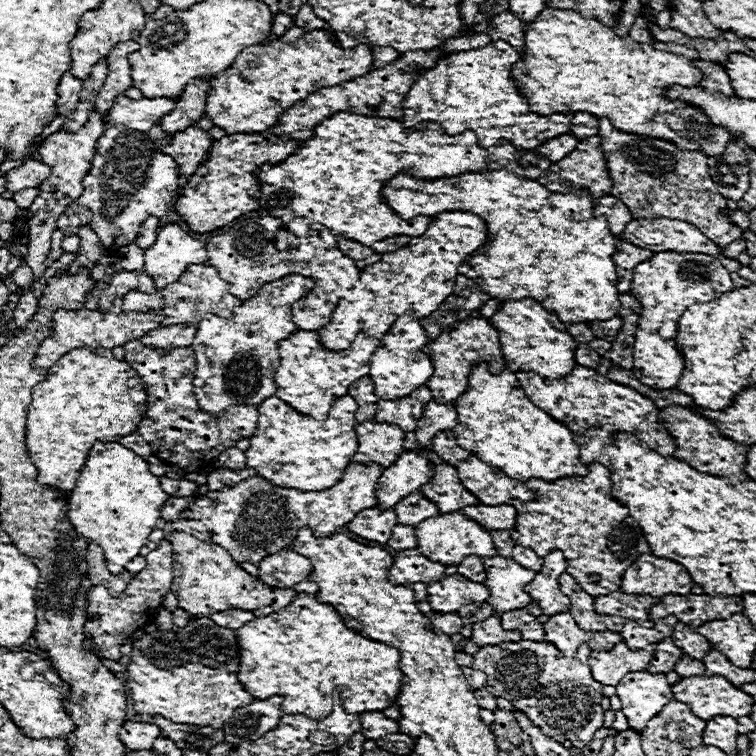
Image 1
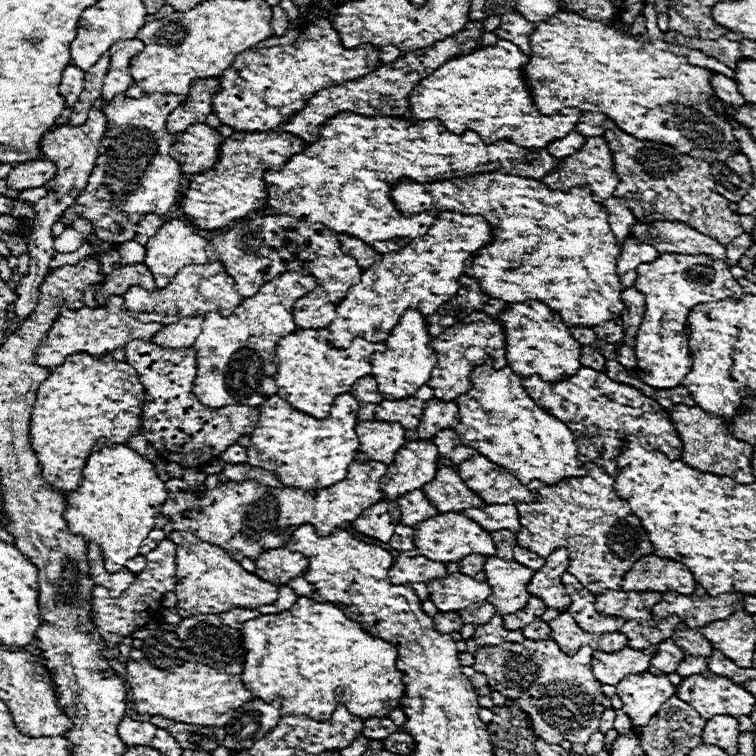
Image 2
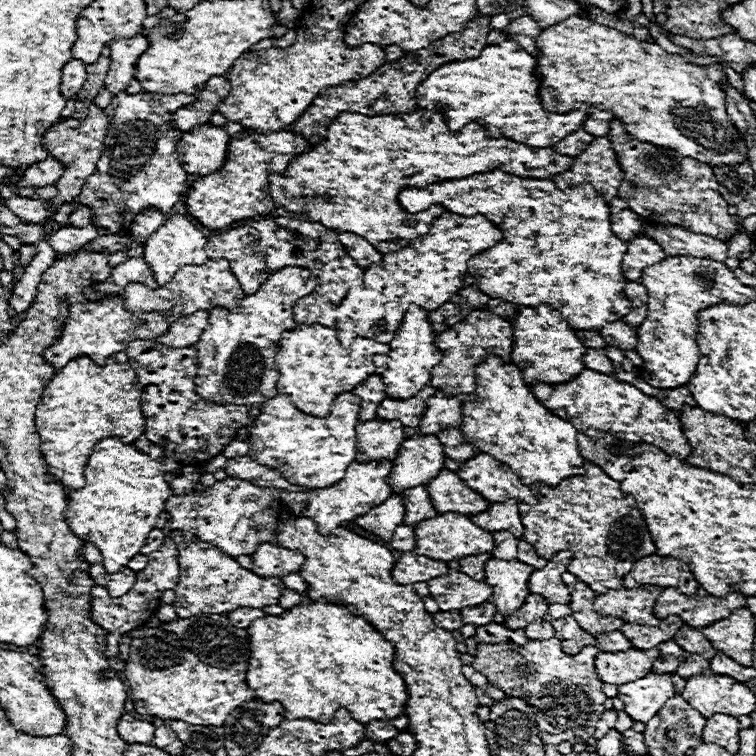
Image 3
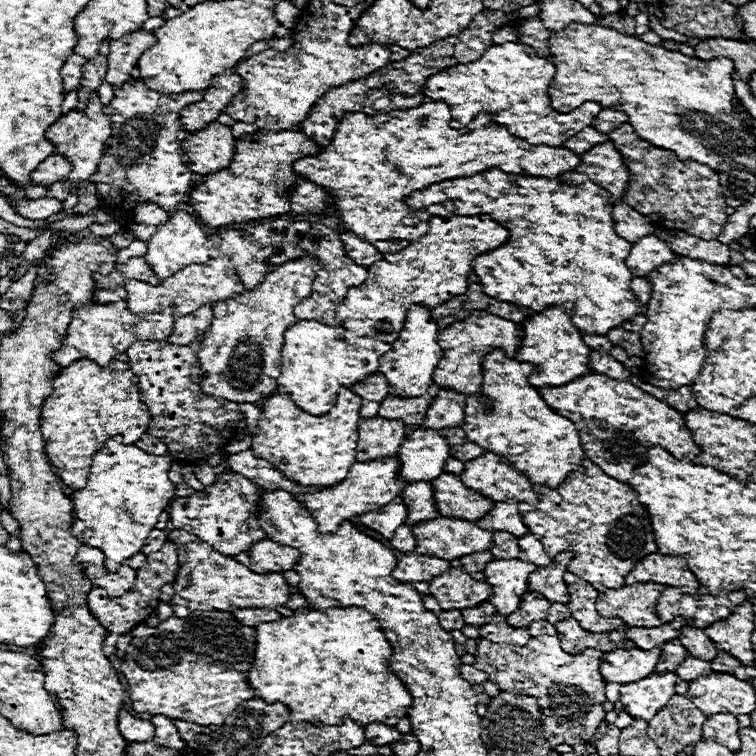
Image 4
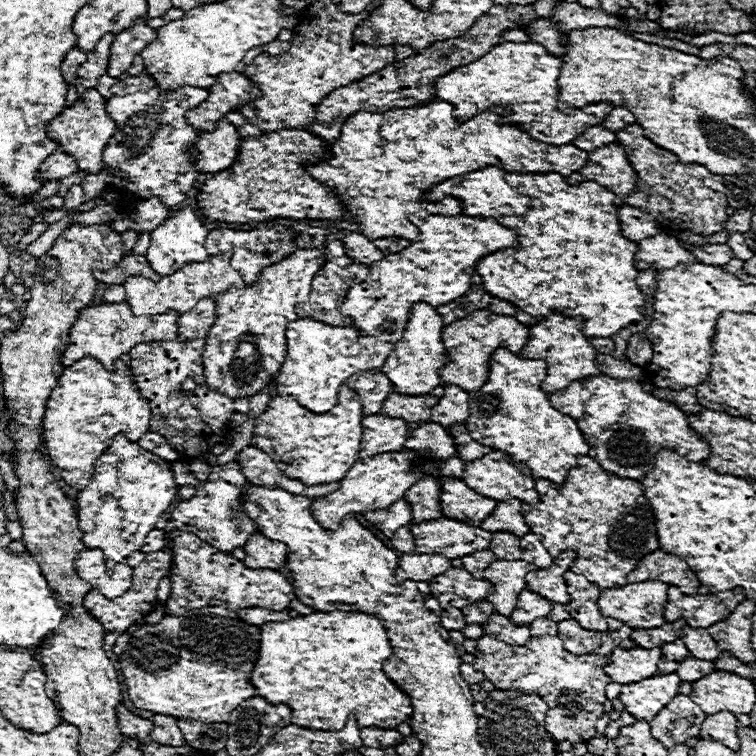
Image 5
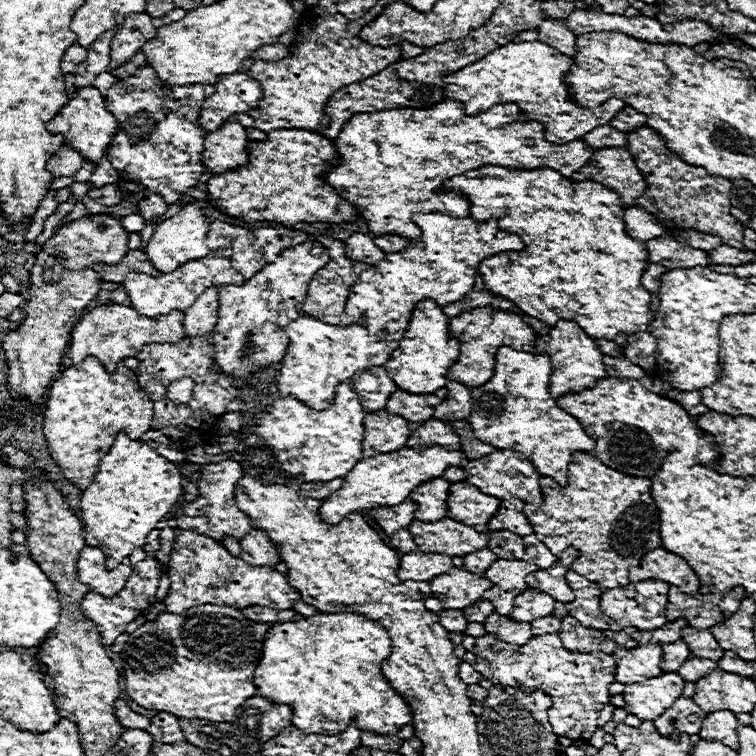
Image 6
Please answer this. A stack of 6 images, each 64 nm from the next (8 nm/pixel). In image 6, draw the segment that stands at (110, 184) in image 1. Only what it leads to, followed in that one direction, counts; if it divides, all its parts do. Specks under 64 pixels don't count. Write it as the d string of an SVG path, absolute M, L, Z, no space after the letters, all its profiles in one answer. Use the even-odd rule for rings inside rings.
M142 66L134 72L132 78L116 82L108 94L108 110L116 116L120 122L120 130L114 138L114 142L108 146L108 160L118 170L120 180L126 182L140 182L144 190L150 194L160 194L166 198L168 204L174 204L180 200L180 196L190 188L196 186L200 174L206 172L206 166L202 164L202 152L204 152L204 136L206 130L198 126L198 116L202 110L202 102L212 96L216 88L212 84L190 84L190 86L168 86L164 84L152 66Z

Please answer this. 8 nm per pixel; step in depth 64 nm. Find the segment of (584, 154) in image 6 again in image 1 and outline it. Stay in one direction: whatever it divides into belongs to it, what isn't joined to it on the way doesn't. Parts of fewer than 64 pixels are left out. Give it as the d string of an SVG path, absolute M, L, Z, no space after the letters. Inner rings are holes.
M340 112L324 122L320 122L314 128L314 136L306 140L300 150L292 156L288 156L282 164L276 166L262 166L258 170L258 182L260 182L260 208L268 212L268 216L300 216L308 218L312 222L320 222L332 230L336 236L352 238L356 242L364 242L364 246L372 246L378 240L392 238L392 236L422 236L432 222L430 216L418 216L412 220L402 220L382 198L382 188L390 178L394 178L400 172L412 170L416 178L422 180L436 180L436 178L448 178L448 176L460 176L466 172L482 172L482 170L508 170L516 172L520 176L526 176L530 180L538 180L552 162L544 158L542 154L536 154L536 150L522 150L512 144L506 146L490 146L482 148L478 144L478 138L474 132L462 132L456 136L448 136L440 124L436 122L420 122L414 128L404 128L400 120L392 118L364 118L360 114L348 114Z

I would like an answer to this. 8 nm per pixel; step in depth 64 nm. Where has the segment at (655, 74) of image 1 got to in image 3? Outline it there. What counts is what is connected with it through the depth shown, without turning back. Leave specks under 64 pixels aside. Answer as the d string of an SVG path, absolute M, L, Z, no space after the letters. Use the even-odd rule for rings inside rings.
M568 18L560 26L544 28L544 34L536 38L540 48L538 74L542 76L540 98L548 112L570 112L582 104L590 104L600 110L610 110L624 124L626 130L642 142L654 142L656 146L668 146L680 156L708 162L710 166L738 166L748 160L746 140L738 134L726 112L726 92L722 84L728 82L722 64L698 66L684 56L670 54L658 44L636 40L614 28L590 22L586 18Z

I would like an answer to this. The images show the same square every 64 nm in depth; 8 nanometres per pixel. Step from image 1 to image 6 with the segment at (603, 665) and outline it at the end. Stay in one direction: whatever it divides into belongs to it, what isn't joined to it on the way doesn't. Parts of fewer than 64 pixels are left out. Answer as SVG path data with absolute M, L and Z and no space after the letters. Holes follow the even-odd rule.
M646 644L646 646L638 646L638 648L618 646L614 650L612 658L616 658L616 682L622 682L622 684L640 684L648 678L656 678L662 674L662 670L658 666L662 660L662 646L656 646L656 644Z

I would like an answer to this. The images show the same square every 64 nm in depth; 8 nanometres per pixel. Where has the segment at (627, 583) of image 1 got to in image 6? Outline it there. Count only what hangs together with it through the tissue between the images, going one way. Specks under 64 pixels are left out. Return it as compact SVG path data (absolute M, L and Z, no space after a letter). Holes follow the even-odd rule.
M664 548L648 552L638 566L630 570L630 582L642 580L662 580L678 586L684 594L698 594L700 580L698 574L688 566L688 562Z

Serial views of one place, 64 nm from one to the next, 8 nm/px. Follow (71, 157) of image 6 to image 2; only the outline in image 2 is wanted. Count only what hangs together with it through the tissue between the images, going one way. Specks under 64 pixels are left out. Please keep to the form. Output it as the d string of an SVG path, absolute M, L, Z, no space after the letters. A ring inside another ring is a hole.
M32 160L12 168L6 176L6 182L12 190L28 190L40 188L56 176L56 164L50 160Z

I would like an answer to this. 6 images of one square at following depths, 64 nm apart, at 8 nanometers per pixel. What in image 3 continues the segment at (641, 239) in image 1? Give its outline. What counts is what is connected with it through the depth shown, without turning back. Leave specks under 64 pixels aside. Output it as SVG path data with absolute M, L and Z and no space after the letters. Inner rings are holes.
M648 226L644 236L656 240L664 246L668 256L694 256L694 258L708 258L714 262L724 262L728 258L728 244L716 238L692 234L680 226Z

